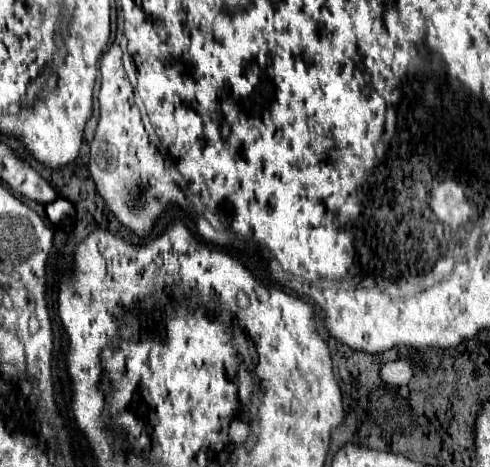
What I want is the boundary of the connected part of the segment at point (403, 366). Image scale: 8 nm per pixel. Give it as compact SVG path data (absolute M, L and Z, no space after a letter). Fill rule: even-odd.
M400 358L384 364L384 368L380 370L380 376L384 378L384 382L400 386L402 382L406 382L406 378L412 378L412 370L414 370L414 364L408 358Z

